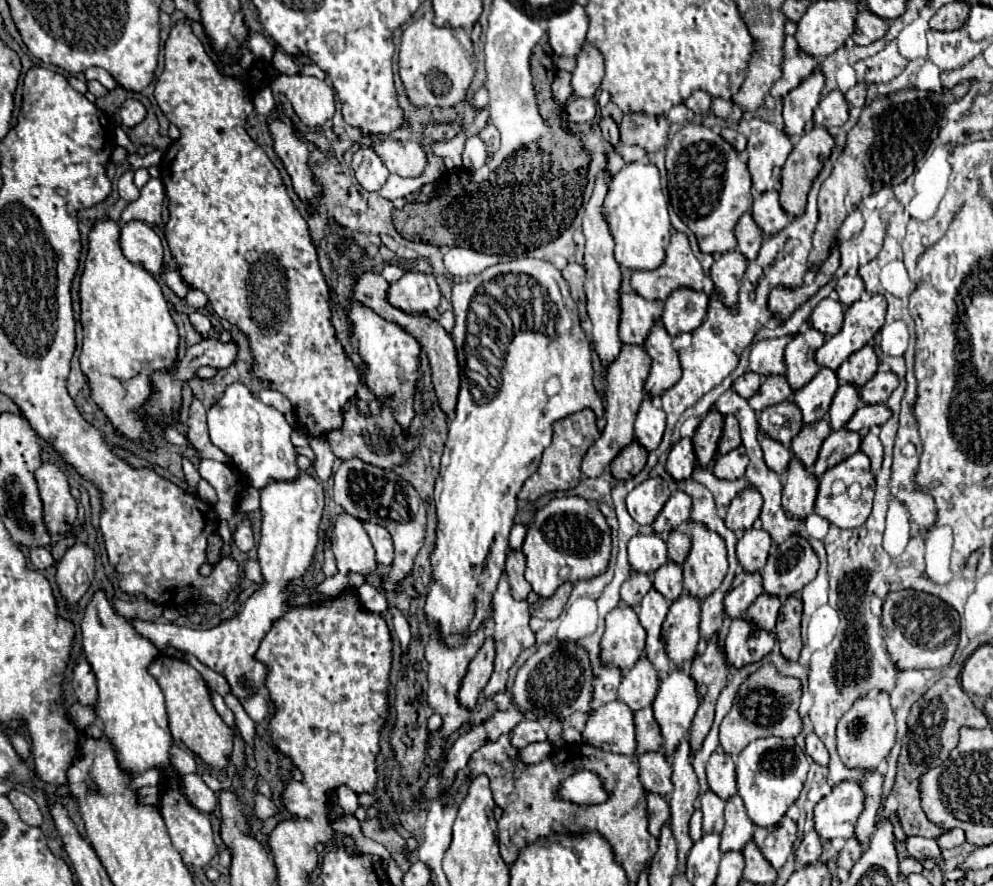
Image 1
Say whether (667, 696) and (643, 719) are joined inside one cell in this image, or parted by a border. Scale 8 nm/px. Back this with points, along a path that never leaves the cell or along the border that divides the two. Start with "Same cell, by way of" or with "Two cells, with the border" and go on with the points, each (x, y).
Two cells, with the border (653, 707), (654, 718), (656, 719), (656, 722), (658, 722), (658, 726), (660, 726), (660, 730), (662, 733), (663, 753)

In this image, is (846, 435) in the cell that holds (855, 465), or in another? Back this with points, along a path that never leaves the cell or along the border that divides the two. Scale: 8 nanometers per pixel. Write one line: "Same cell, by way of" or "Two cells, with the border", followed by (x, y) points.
Two cells, with the border (819, 479), (826, 470), (834, 468), (836, 464), (844, 462), (844, 460), (860, 451)

